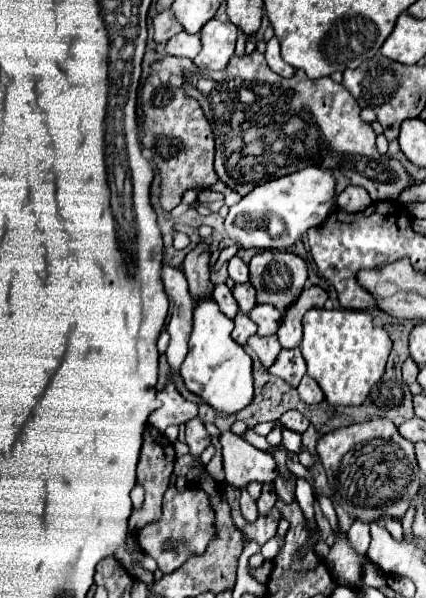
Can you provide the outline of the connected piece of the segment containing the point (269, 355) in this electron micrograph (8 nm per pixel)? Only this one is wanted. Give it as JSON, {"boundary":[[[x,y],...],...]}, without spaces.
{"boundary":[[[253,335],[253,337],[249,337],[247,345],[257,353],[259,361],[263,363],[265,369],[269,369],[269,367],[275,363],[275,359],[277,359],[277,355],[279,355],[279,351],[281,351],[281,345],[279,345],[279,341],[277,341],[277,335],[271,335],[271,337]]]}

